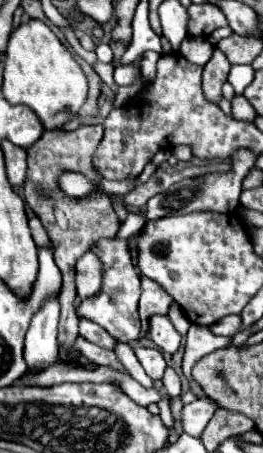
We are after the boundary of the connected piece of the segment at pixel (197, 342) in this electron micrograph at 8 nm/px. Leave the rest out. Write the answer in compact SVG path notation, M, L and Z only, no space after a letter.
M192 324L188 334L186 334L186 346L184 346L184 360L182 360L182 372L190 384L190 392L196 396L196 398L202 398L202 400L208 400L206 392L200 388L200 384L192 378L192 368L194 364L214 352L216 348L224 348L230 344L230 338L226 336L216 336L210 332L210 328L206 326L198 326L198 324Z

